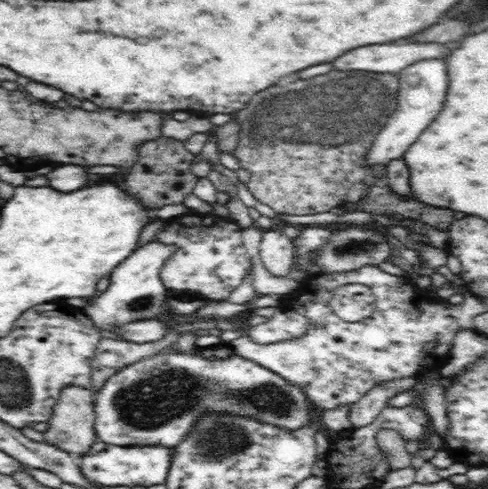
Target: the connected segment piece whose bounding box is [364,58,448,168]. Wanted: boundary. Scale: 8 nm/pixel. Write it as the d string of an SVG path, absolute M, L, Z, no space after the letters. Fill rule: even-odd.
M428 58L428 60L418 60L412 66L406 66L400 74L399 99L396 100L396 109L385 120L384 126L374 138L368 154L366 154L367 166L387 166L390 160L396 160L406 152L406 148L418 138L418 134L428 126L428 122L436 116L440 110L440 104L444 102L446 94L446 66L444 60L440 58Z

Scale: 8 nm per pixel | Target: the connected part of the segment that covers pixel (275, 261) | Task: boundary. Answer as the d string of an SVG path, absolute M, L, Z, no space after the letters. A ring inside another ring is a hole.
M267 229L262 231L258 248L268 271L276 276L287 277L293 251L291 240L278 230Z

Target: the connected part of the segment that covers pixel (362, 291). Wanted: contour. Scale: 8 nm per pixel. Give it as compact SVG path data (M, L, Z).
M359 282L334 288L328 304L334 314L346 322L360 322L374 314L376 309L372 289Z

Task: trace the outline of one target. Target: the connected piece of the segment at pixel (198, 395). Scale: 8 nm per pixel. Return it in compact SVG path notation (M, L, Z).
M190 354L145 357L134 364L126 365L120 372L110 376L95 397L96 440L116 446L163 445L164 448L171 448L180 442L180 438L188 432L190 424L197 419L197 416L208 409L252 415L256 419L288 429L301 427L306 420L310 420L309 402L306 402L306 393L302 389L284 380L271 369L238 356L224 360L206 360Z

